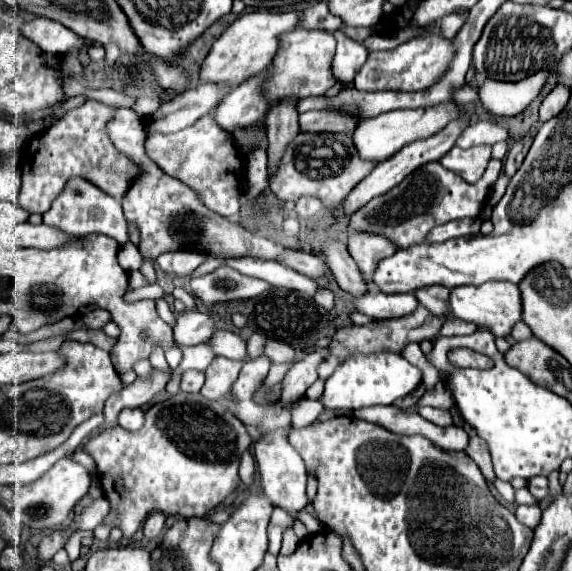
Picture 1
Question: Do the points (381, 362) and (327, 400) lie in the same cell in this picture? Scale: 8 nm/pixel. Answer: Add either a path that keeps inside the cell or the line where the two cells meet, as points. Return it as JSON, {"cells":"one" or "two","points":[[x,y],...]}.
{"cells":"one","points":[[375,376],[352,376],[340,395],[329,402]]}

